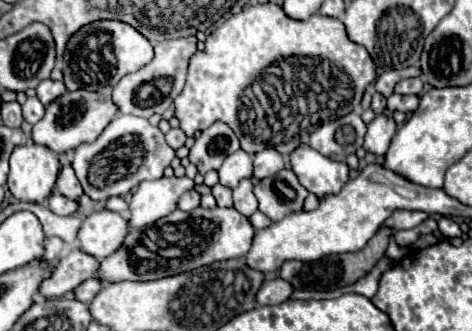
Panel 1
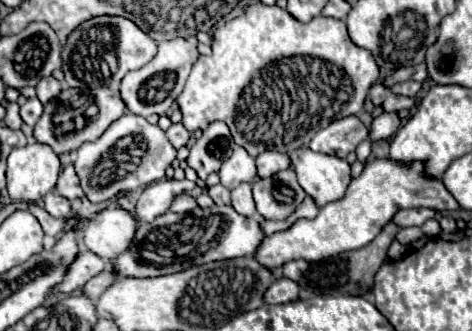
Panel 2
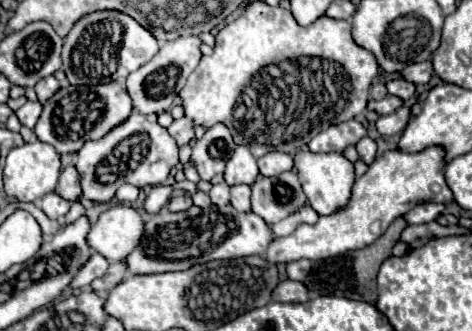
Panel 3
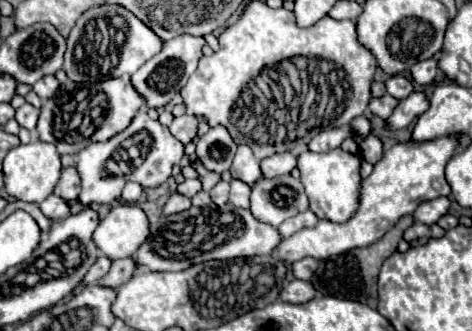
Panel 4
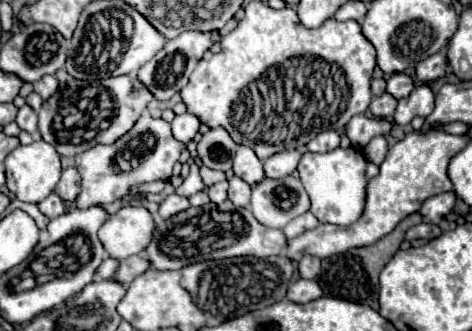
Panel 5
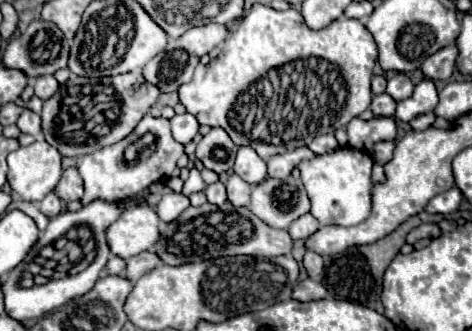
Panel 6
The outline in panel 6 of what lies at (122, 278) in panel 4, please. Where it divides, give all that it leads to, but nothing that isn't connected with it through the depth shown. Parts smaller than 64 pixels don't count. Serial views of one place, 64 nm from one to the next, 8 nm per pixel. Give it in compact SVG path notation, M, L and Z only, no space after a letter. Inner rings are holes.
M142 252L138 256L132 256L126 260L126 270L124 270L124 276L130 280L130 282L136 282L142 274L150 272L152 268L156 268L160 264L160 258L152 252Z

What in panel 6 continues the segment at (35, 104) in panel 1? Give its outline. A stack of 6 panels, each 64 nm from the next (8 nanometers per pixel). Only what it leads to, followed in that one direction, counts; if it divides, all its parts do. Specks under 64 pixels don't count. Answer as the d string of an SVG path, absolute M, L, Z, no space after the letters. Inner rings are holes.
M24 108L24 112L20 114L20 118L18 118L18 128L22 130L22 132L26 132L26 134L32 134L32 136L40 136L40 116L38 114L34 114L32 110L28 110L28 108Z

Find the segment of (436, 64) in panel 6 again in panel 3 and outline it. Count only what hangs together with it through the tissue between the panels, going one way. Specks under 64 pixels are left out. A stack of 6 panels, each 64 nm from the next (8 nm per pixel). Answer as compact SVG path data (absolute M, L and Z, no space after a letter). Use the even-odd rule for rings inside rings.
M426 60L420 64L410 64L408 68L404 68L400 72L400 76L408 82L414 82L414 84L428 84L428 80L432 78L432 62Z

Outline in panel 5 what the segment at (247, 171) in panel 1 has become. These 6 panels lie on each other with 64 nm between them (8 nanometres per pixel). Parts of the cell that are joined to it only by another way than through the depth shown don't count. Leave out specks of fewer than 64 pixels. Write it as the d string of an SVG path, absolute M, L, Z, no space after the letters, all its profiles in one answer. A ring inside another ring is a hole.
M238 146L238 152L234 156L234 174L240 176L244 182L250 186L258 184L264 178L264 168L262 162L256 158L254 150L248 146Z

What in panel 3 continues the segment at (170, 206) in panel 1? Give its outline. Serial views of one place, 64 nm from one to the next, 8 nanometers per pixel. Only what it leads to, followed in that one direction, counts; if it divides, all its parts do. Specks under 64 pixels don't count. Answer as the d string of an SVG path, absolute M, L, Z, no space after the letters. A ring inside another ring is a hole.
M178 182L170 184L170 186L154 186L154 188L148 192L146 200L144 200L144 212L156 214L160 208L164 208L164 206L168 204L168 200L172 198L172 194L174 194L176 190L180 190L180 188L182 188L182 186L180 186Z

